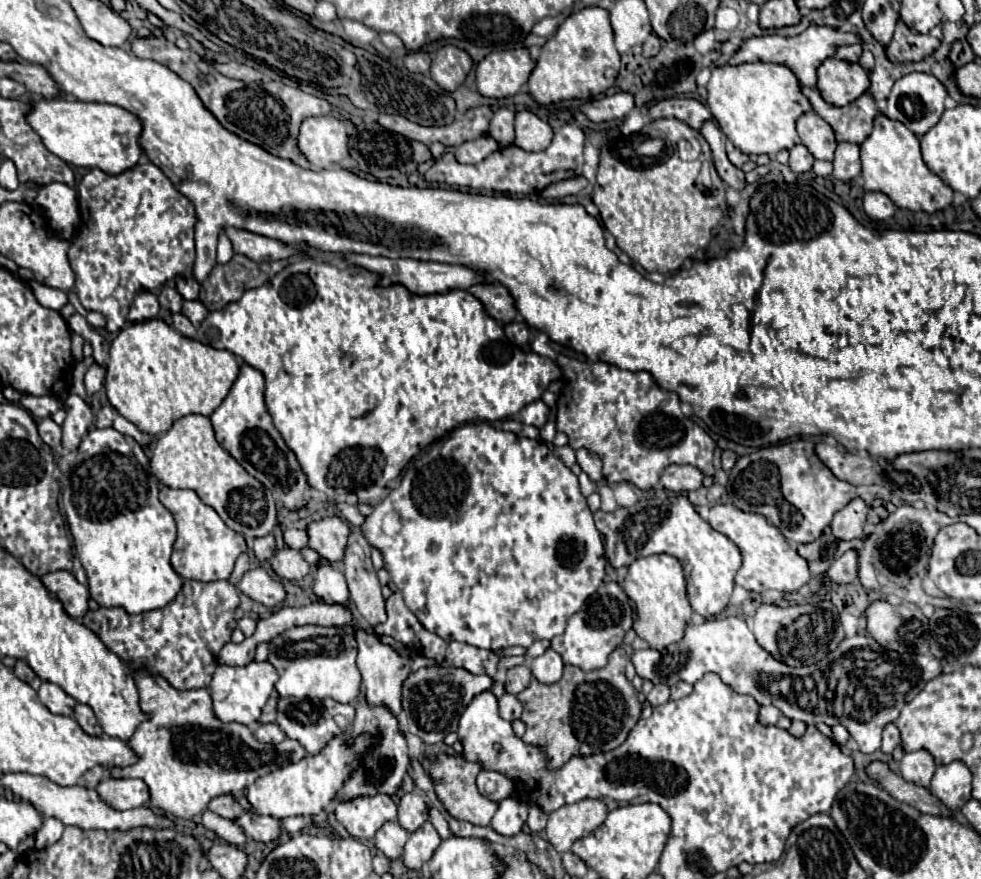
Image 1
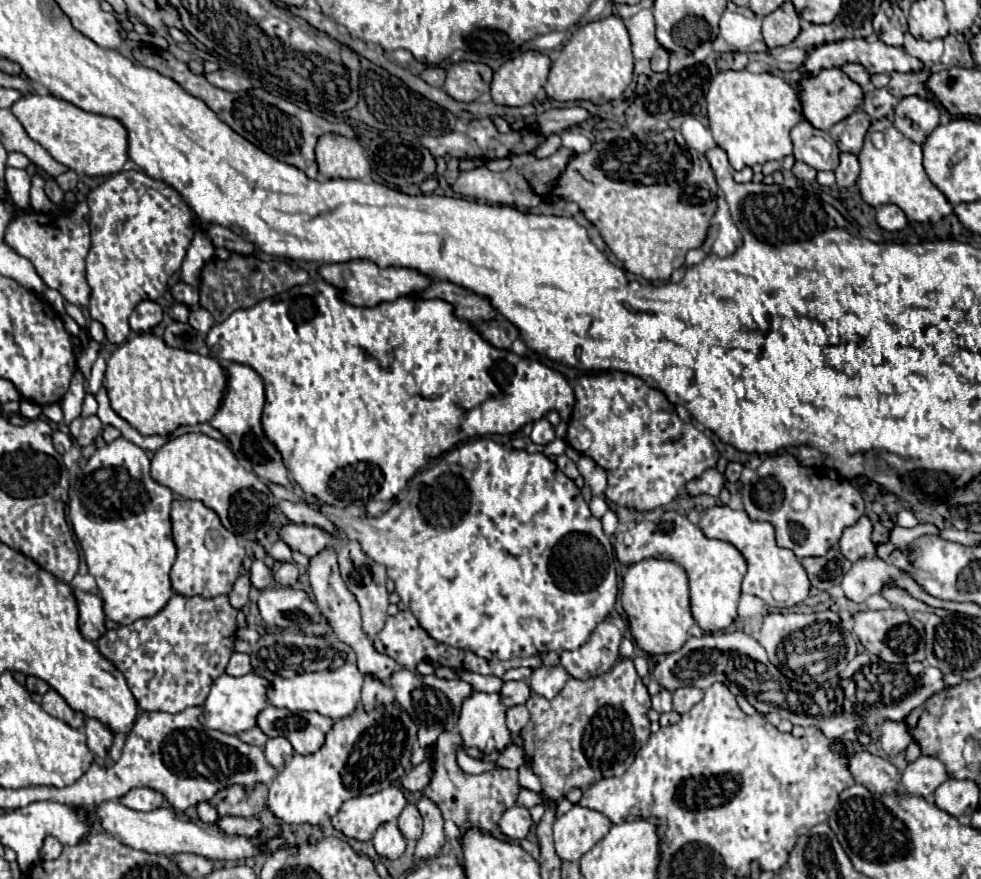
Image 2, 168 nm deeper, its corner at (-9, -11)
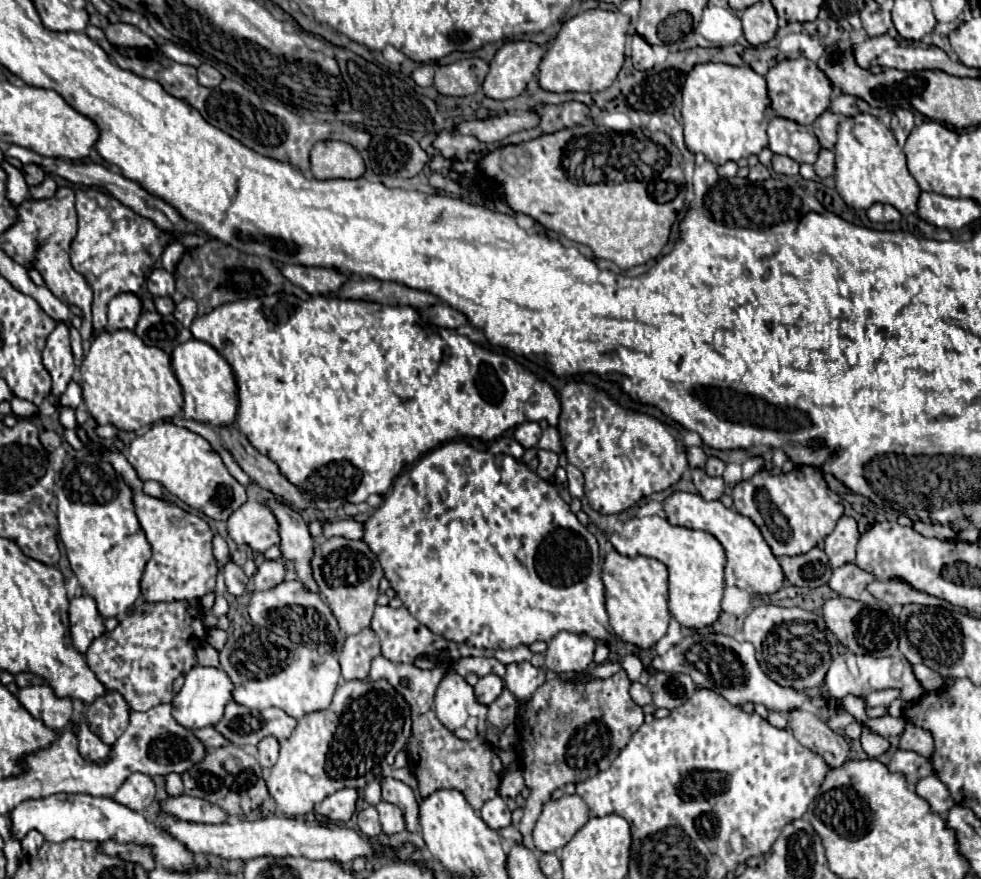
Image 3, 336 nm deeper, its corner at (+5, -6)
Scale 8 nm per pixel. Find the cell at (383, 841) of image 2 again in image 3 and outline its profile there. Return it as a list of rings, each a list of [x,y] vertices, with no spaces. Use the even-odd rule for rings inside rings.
[[[373,806],[357,812],[357,826],[361,828],[363,834],[367,834],[369,838],[375,838],[381,834],[381,824],[379,824],[379,816],[377,810]]]

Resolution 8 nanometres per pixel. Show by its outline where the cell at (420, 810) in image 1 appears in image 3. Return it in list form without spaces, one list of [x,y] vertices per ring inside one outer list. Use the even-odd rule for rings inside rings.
[[[379,802],[375,808],[379,812],[379,820],[381,820],[385,834],[397,834],[397,832],[405,830],[403,812],[397,806],[393,806],[389,802]]]

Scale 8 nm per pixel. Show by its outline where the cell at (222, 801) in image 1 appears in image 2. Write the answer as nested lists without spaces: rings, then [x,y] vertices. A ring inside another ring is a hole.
[[[239,785],[223,789],[211,799],[211,805],[217,809],[221,817],[255,817],[265,807],[267,785],[259,785],[259,789],[247,793],[239,789]]]

